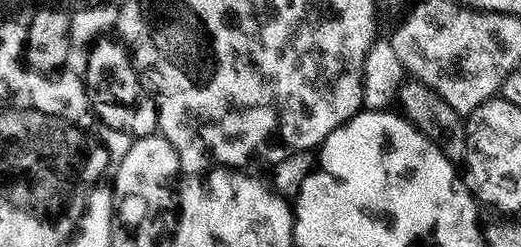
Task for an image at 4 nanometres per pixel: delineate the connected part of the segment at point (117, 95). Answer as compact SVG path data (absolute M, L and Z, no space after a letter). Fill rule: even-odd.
M100 37L88 49L92 50L87 54L87 71L81 74L87 88L87 99L91 102L91 112L102 125L125 132L132 139L154 134L159 125L159 113L155 110L152 91L136 70L127 47L122 41L109 37Z

